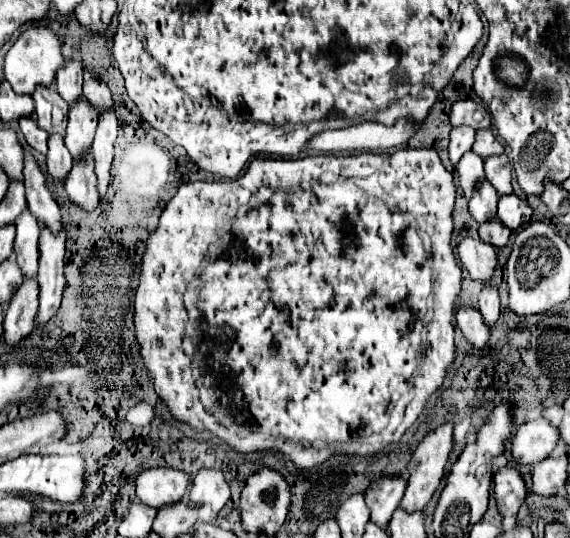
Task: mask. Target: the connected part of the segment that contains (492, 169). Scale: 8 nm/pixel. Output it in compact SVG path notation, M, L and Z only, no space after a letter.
M506 154L486 158L484 170L486 170L486 178L498 190L498 194L512 194L512 184L510 184L512 170L510 170L510 160Z

